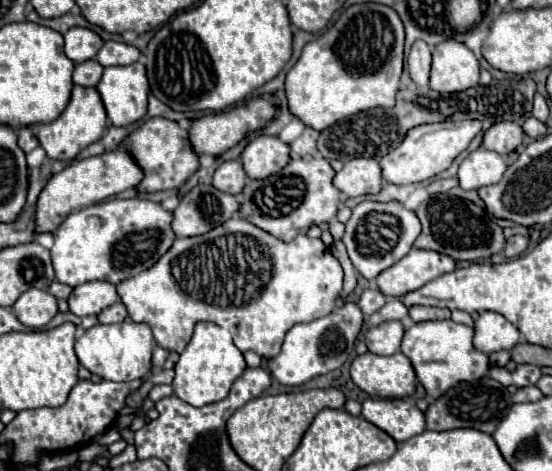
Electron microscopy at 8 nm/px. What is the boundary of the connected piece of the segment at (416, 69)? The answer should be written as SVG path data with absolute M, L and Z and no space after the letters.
M415 42L407 58L411 78L417 86L429 86L429 72L431 72L431 48L425 42Z

